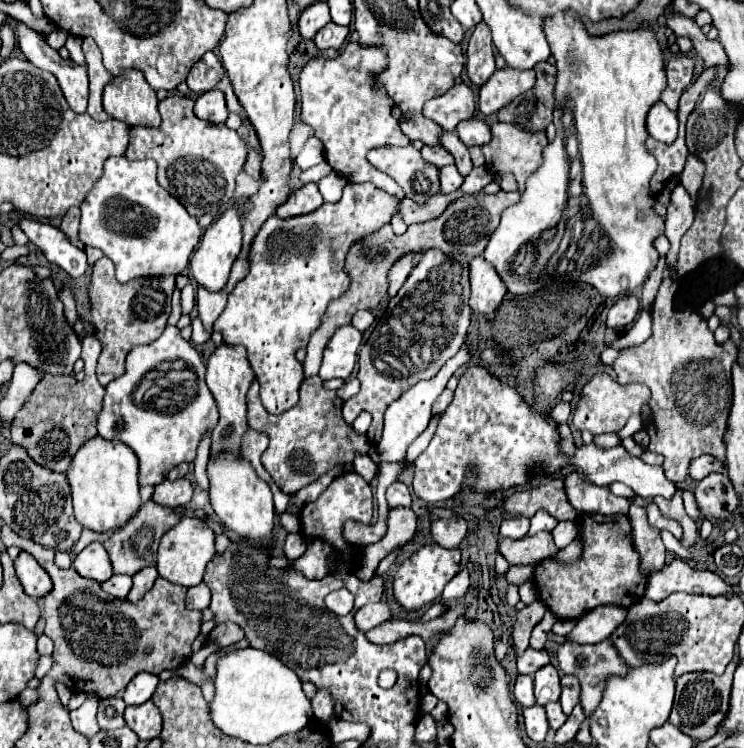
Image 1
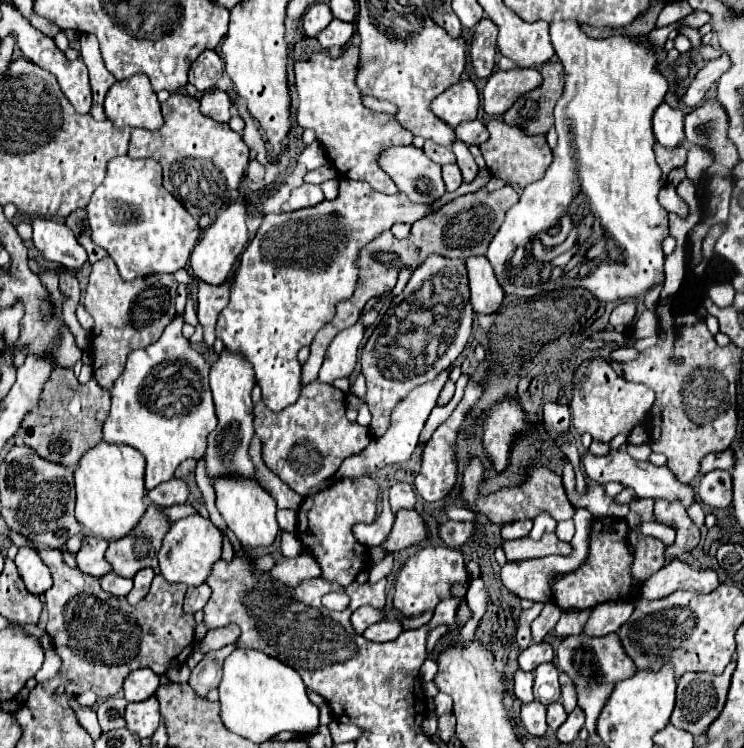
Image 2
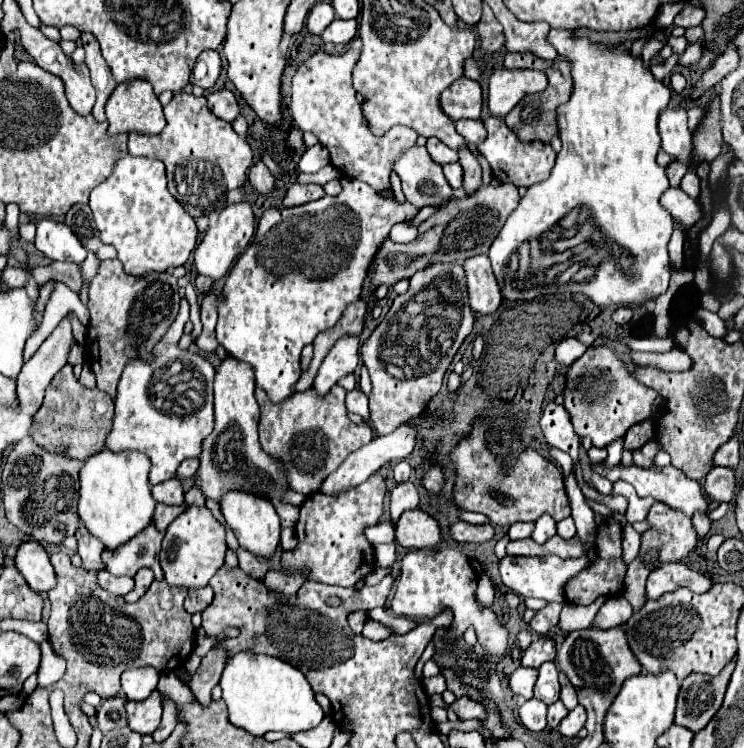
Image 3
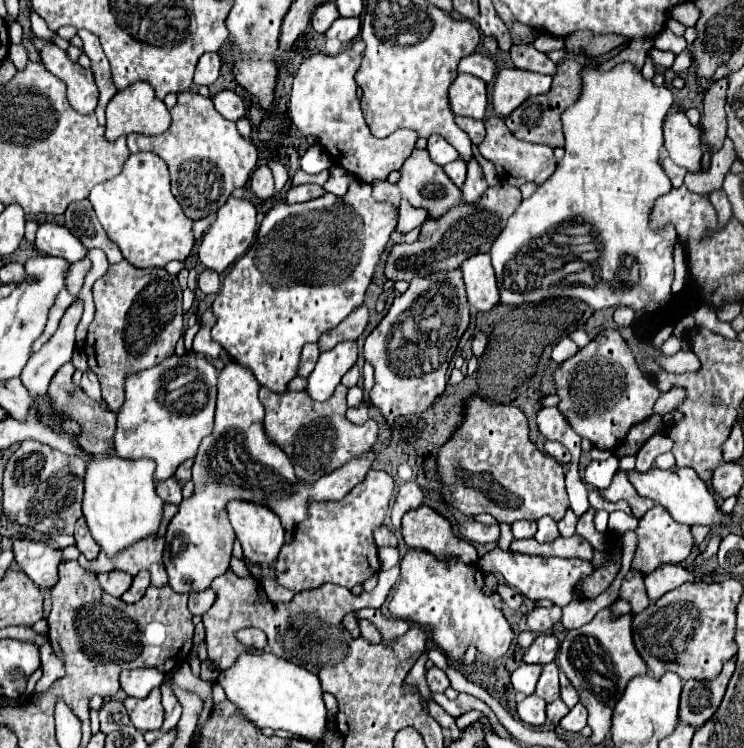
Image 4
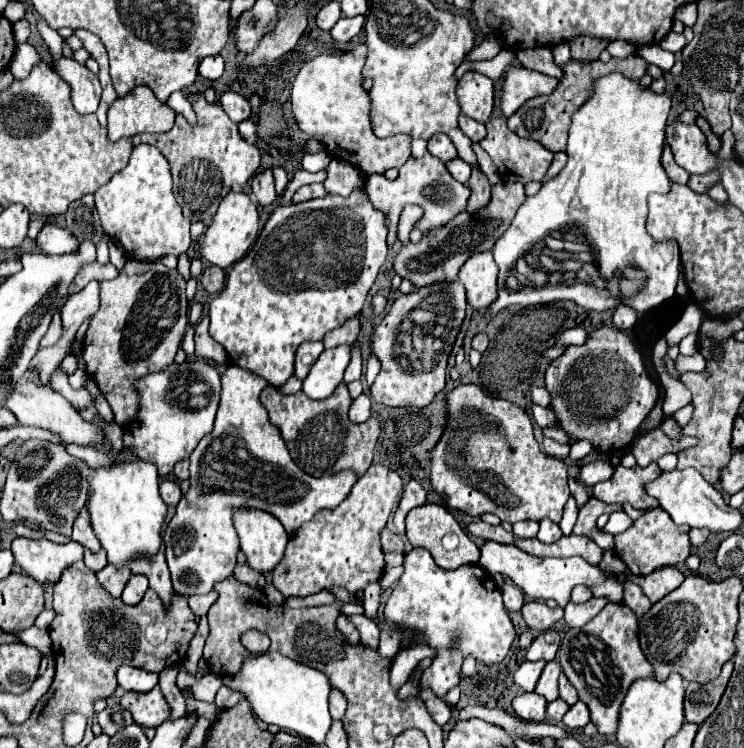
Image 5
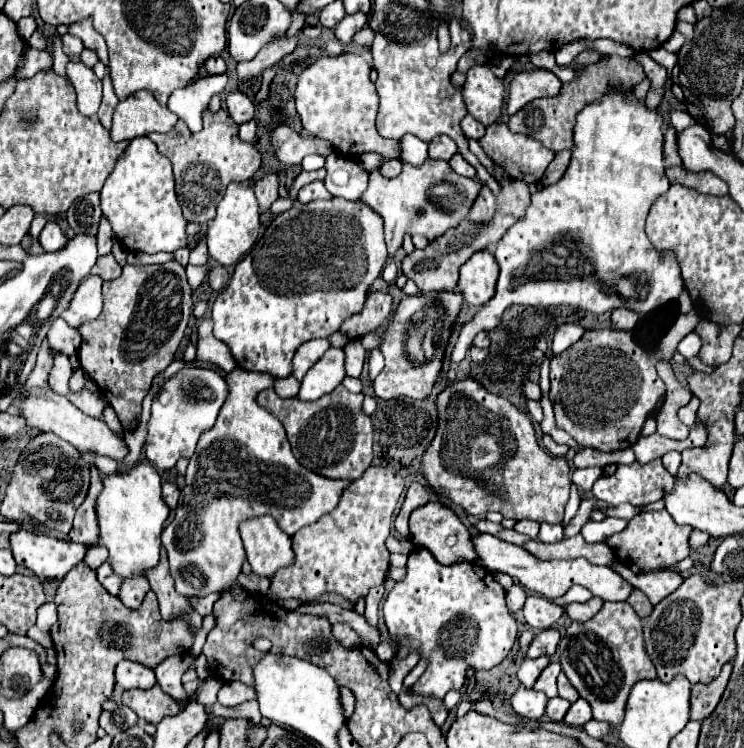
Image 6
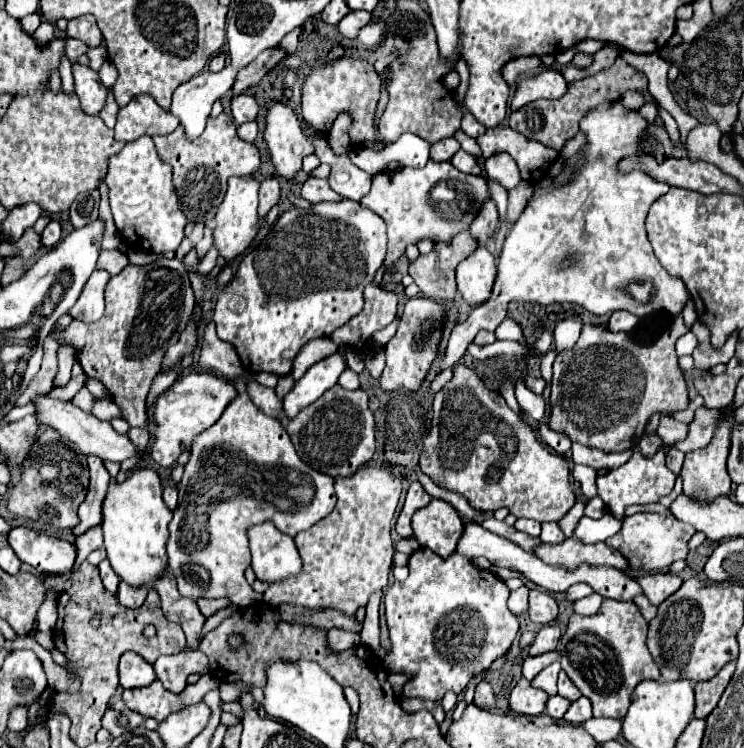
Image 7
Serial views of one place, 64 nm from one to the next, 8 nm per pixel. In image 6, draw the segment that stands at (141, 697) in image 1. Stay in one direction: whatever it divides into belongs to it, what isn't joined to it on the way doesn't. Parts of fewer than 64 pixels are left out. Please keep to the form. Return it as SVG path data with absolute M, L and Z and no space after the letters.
M120 660L118 668L116 668L116 682L124 688L152 688L156 684L156 676L152 668L146 668L140 662L132 662L132 660Z

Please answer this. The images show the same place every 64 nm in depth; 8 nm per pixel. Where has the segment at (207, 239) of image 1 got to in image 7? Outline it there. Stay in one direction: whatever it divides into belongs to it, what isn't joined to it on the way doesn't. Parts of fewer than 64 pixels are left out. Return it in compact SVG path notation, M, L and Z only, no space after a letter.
M232 176L232 180L228 180L228 192L222 204L218 206L214 218L214 244L218 246L220 256L224 260L232 260L238 254L242 254L252 244L258 232L258 214L256 214L258 188L260 188L260 180L254 176Z

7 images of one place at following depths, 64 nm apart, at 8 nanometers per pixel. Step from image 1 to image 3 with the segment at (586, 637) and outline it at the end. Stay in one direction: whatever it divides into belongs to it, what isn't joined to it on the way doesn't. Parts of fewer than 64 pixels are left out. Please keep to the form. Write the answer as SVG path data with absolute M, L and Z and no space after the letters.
M612 596L608 598L608 602L600 608L600 612L596 614L592 626L600 626L600 628L612 628L618 624L624 624L628 618L632 616L632 606L628 600L624 600L622 596Z

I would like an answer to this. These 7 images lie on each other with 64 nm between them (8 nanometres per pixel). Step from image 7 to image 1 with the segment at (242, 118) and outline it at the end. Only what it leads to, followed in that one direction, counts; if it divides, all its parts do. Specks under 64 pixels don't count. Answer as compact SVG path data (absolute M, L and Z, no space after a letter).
M218 88L200 94L198 100L196 100L196 106L194 106L194 114L198 118L210 120L214 124L224 122L228 118L228 108L226 108L224 94Z

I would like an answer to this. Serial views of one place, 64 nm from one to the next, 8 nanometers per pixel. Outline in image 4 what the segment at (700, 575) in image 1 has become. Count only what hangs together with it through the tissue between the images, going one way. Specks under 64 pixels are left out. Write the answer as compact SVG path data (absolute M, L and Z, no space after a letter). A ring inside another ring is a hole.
M680 564L660 566L660 568L656 568L656 572L650 572L648 576L644 576L644 584L646 584L646 592L648 592L650 600L658 600L666 592L682 586L684 582L694 582L694 580L696 578ZM650 578L656 578L656 580L650 580Z

